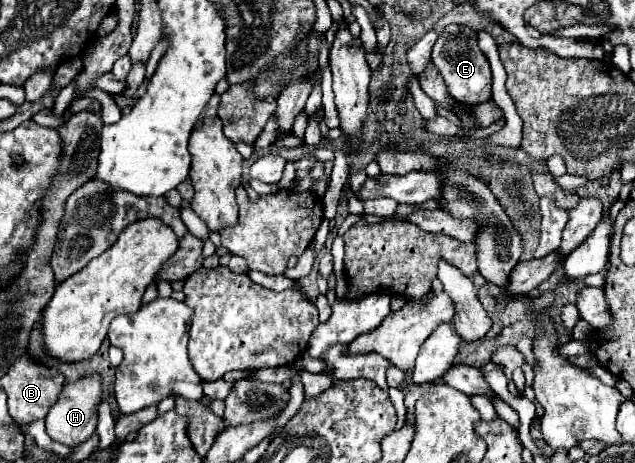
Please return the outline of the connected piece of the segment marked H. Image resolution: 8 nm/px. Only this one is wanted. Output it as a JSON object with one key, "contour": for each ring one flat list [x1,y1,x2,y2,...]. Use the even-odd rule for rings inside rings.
{"contour":[[98,372,66,384,60,398,56,400,56,404,50,408,50,412,46,416,48,436,66,446,78,446,78,444,86,442,94,434,96,424,98,424,98,404,102,402,102,392,104,392,102,376]]}

